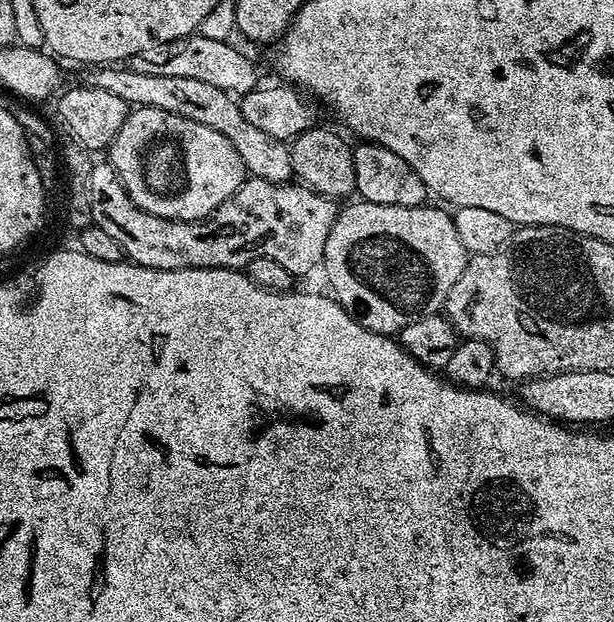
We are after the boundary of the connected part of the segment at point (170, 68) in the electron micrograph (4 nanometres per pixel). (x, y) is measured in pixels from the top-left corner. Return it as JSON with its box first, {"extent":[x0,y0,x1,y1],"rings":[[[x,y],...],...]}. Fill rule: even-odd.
{"extent":[130,33,261,97],"rings":[[[193,33],[174,41],[150,45],[150,49],[132,56],[130,66],[138,73],[155,73],[165,77],[194,77],[198,81],[215,85],[217,89],[222,89],[233,97],[243,97],[261,82],[260,71],[252,64],[250,56],[243,55],[238,48],[232,46],[231,42],[210,41],[210,37]]]}

